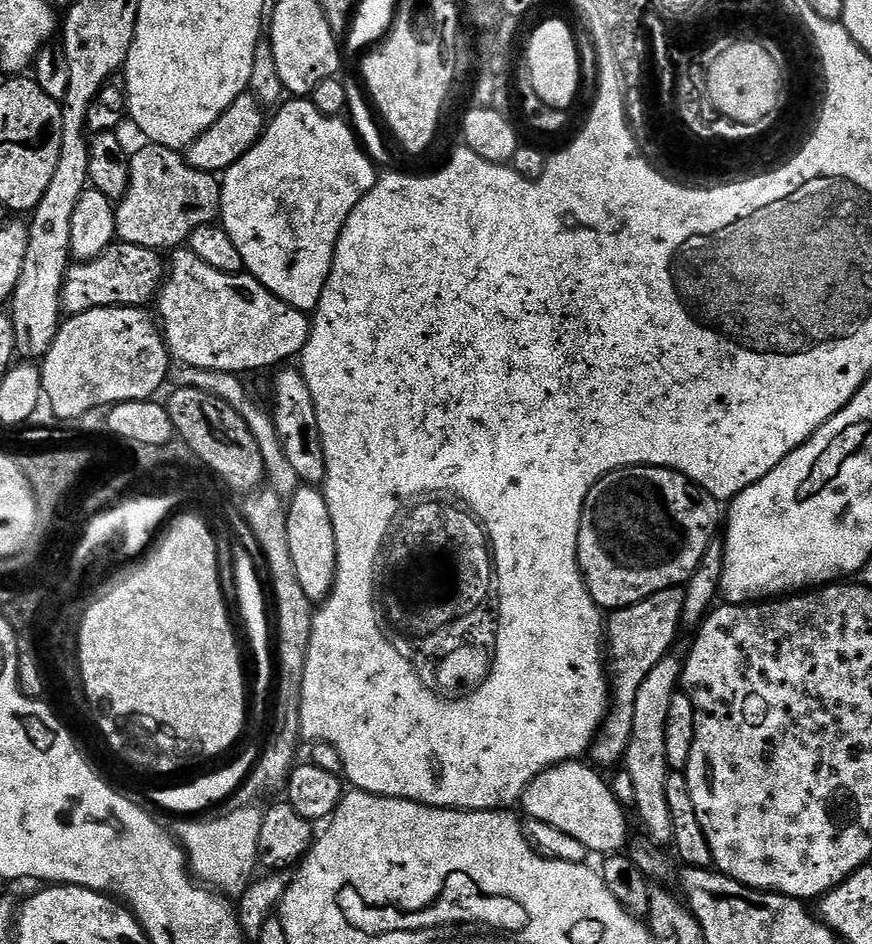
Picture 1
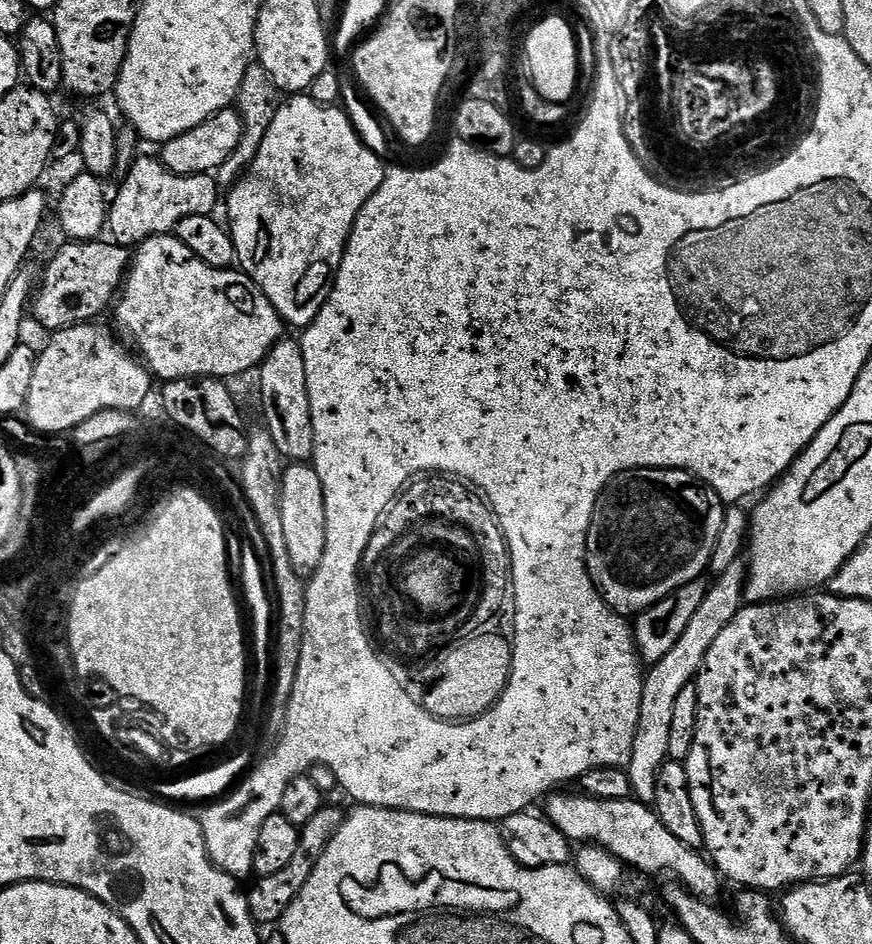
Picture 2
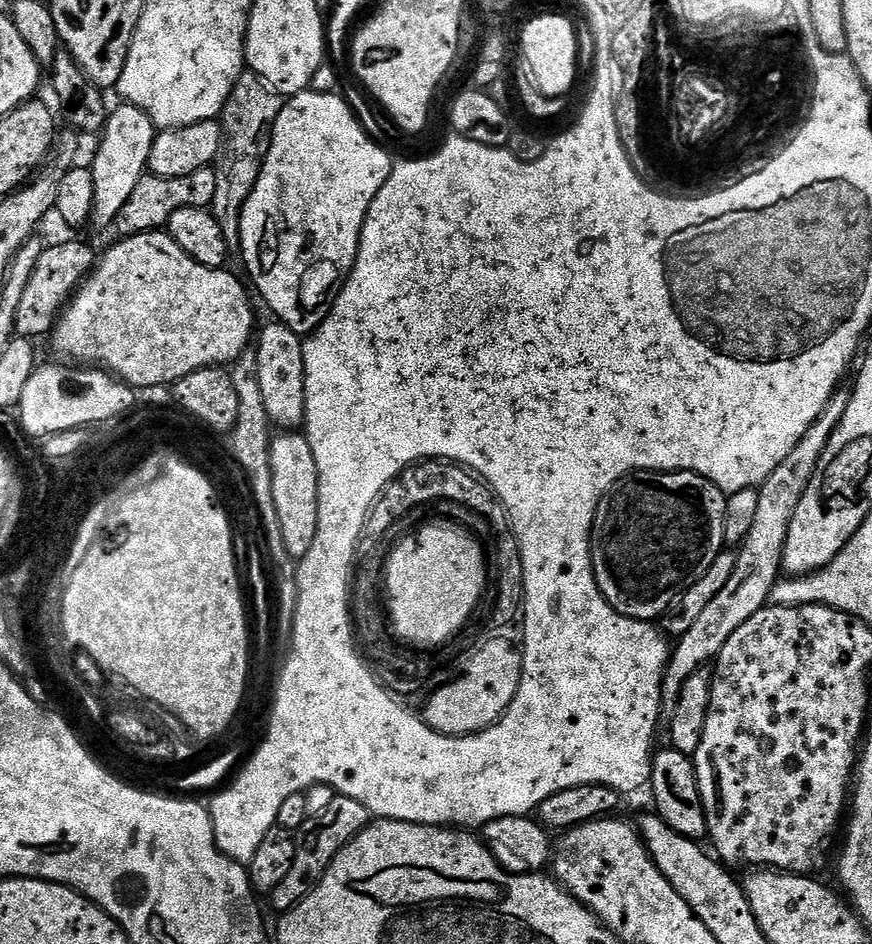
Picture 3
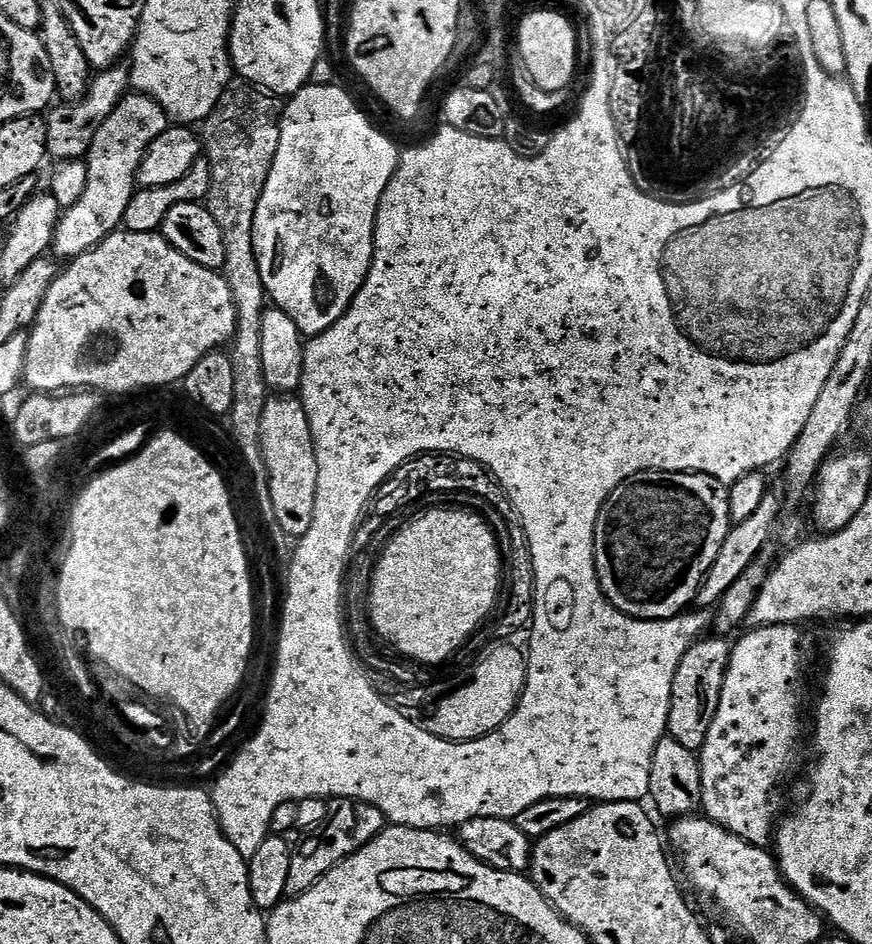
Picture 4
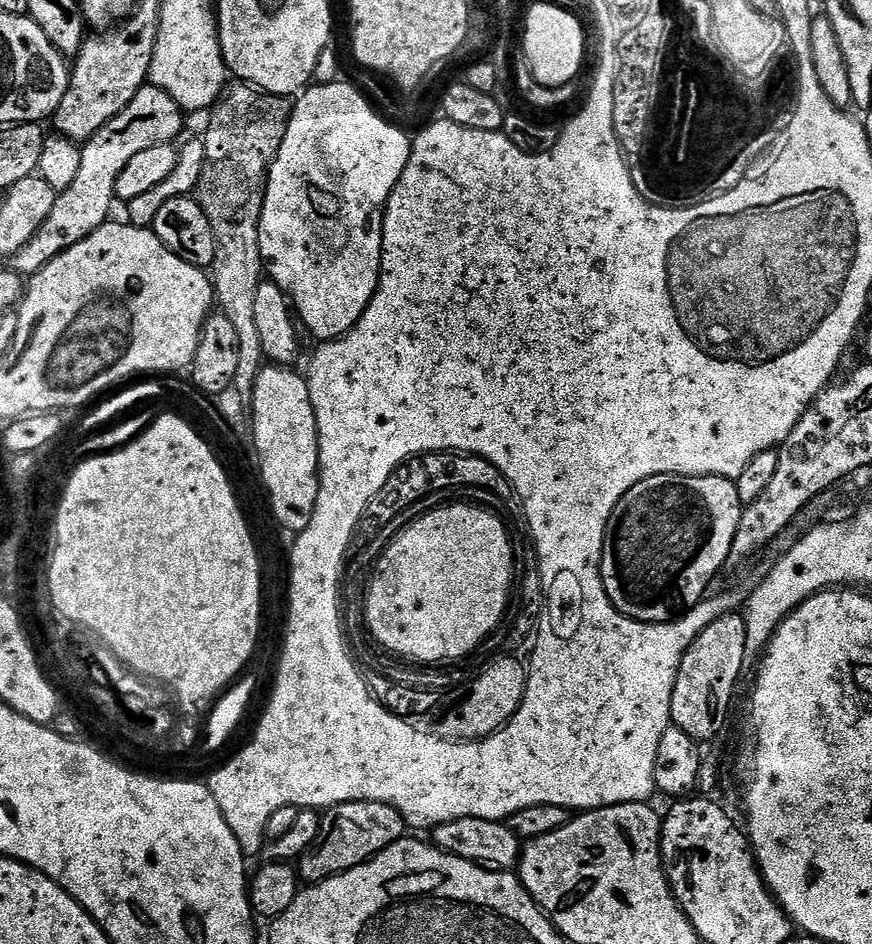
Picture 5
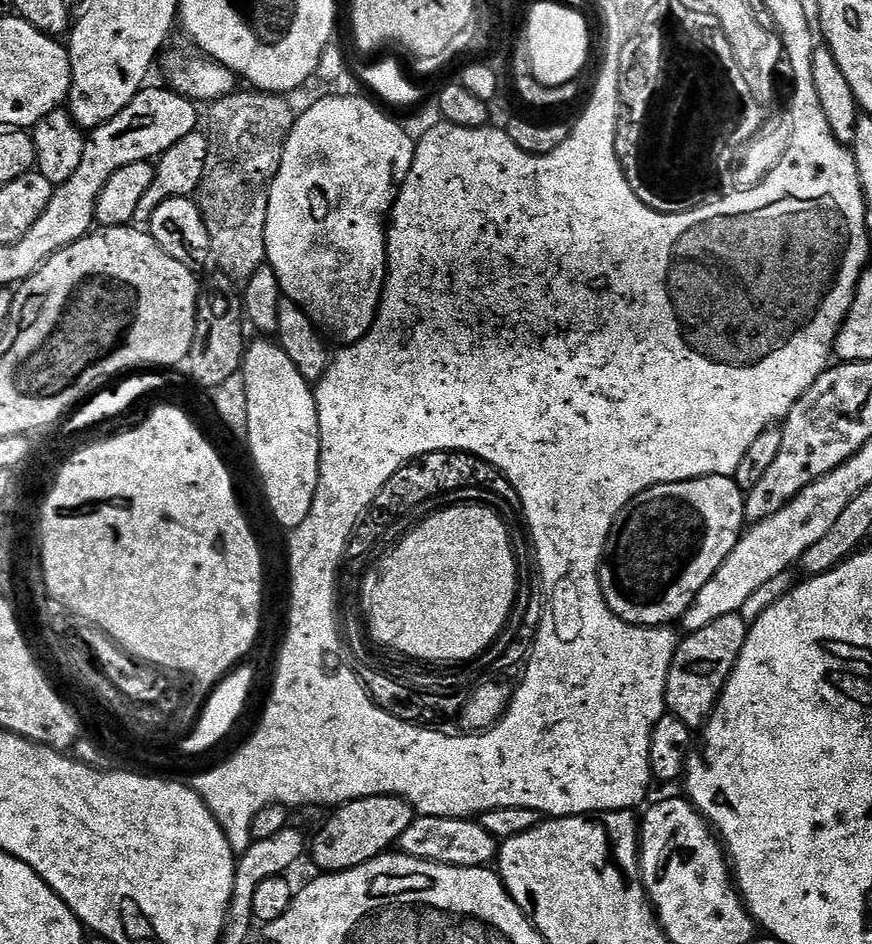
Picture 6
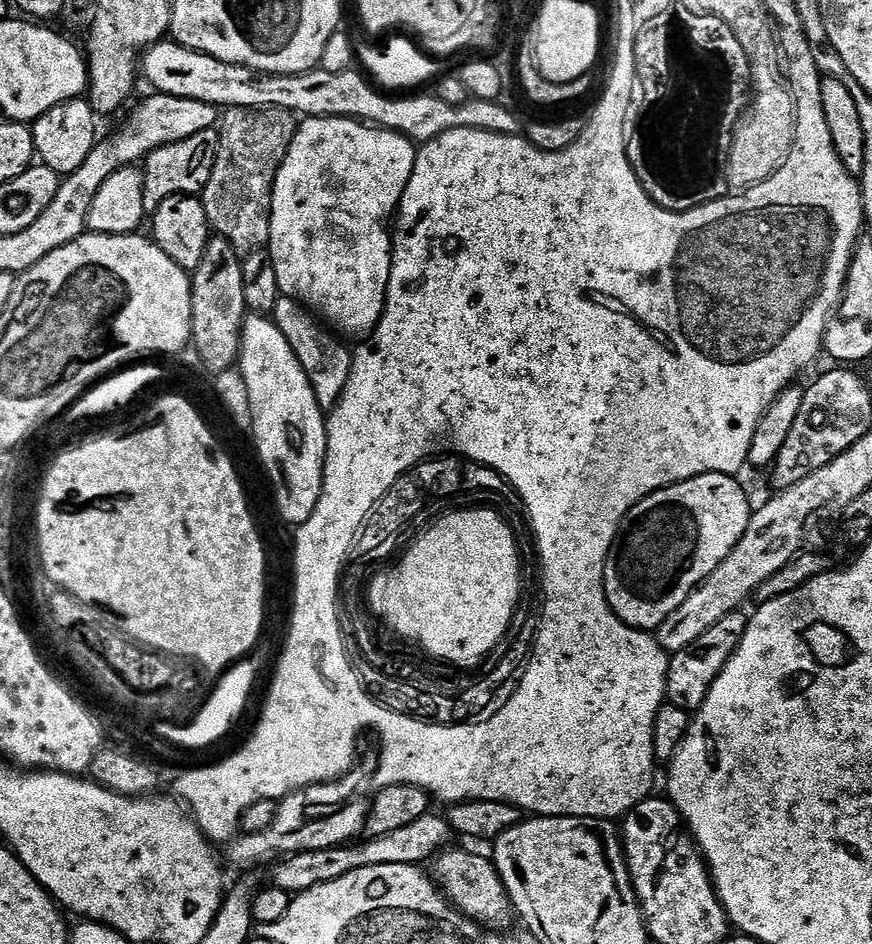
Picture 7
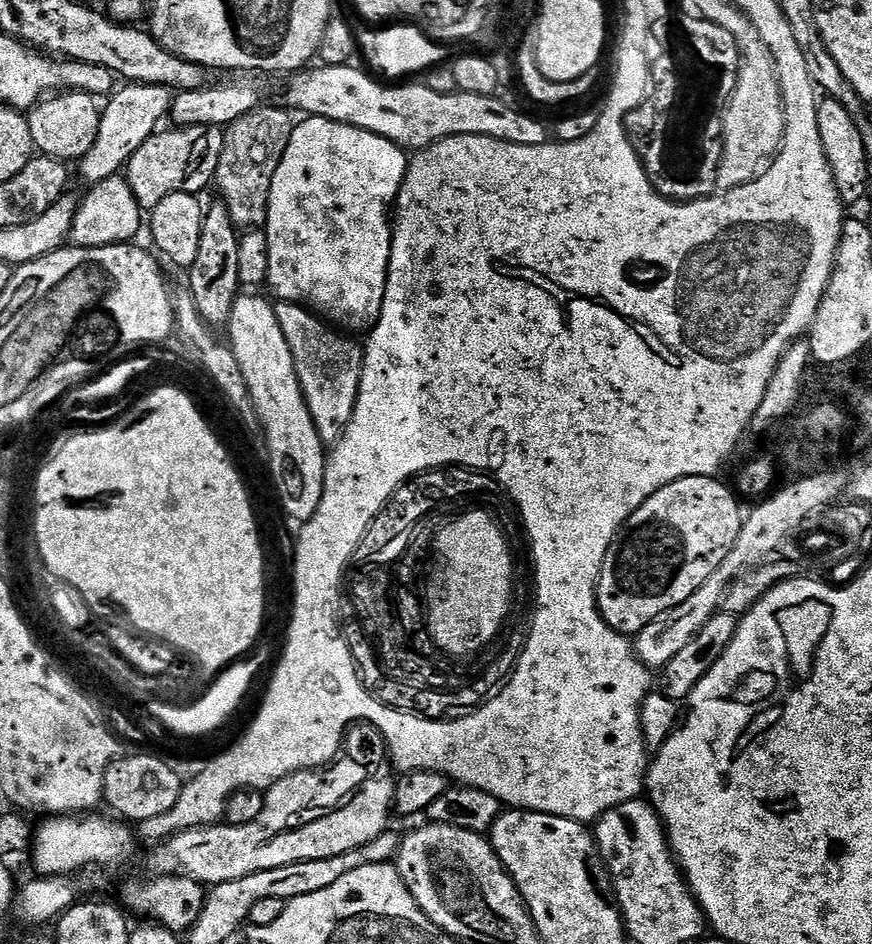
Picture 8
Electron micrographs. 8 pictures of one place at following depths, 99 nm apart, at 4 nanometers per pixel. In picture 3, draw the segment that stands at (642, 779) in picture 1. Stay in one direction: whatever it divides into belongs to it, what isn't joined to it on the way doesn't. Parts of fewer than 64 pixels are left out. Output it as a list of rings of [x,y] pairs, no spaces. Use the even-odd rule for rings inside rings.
[[[838,390],[830,398],[826,410],[818,414],[814,426],[802,434],[802,442],[786,454],[786,459],[766,478],[758,491],[758,514],[754,518],[754,526],[750,534],[746,534],[744,543],[739,545],[734,574],[730,574],[730,582],[725,588],[714,594],[710,606],[702,610],[702,615],[694,621],[694,626],[686,630],[684,636],[675,641],[674,649],[668,658],[668,668],[664,671],[662,682],[662,698],[664,708],[671,710],[676,707],[678,698],[682,694],[682,686],[686,686],[686,678],[715,661],[716,655],[730,642],[730,634],[734,634],[740,626],[750,622],[758,610],[762,610],[769,603],[772,588],[782,576],[782,561],[784,559],[784,544],[788,540],[790,522],[794,518],[794,510],[798,510],[798,502],[802,502],[802,494],[812,480],[816,467],[820,464],[822,454],[838,426],[842,416],[846,414],[849,393]]]

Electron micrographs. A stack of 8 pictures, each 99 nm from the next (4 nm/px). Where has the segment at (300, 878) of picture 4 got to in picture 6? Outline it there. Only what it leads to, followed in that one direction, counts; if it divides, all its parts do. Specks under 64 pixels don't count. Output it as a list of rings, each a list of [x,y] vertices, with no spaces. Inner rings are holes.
[[[363,796],[361,800],[350,800],[347,804],[339,805],[333,812],[336,813],[310,840],[310,856],[312,852],[313,862],[324,874],[354,870],[385,855],[399,843],[402,834],[410,830],[418,815],[400,796]]]

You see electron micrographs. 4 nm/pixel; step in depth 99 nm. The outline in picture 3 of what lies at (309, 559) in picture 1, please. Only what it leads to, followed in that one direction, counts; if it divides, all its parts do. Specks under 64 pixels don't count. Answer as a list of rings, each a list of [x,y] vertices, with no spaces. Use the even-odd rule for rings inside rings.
[[[296,430],[277,435],[270,450],[270,466],[274,478],[274,506],[278,506],[282,539],[286,541],[288,555],[298,562],[310,546],[314,546],[314,534],[318,534],[318,466],[307,435]]]

